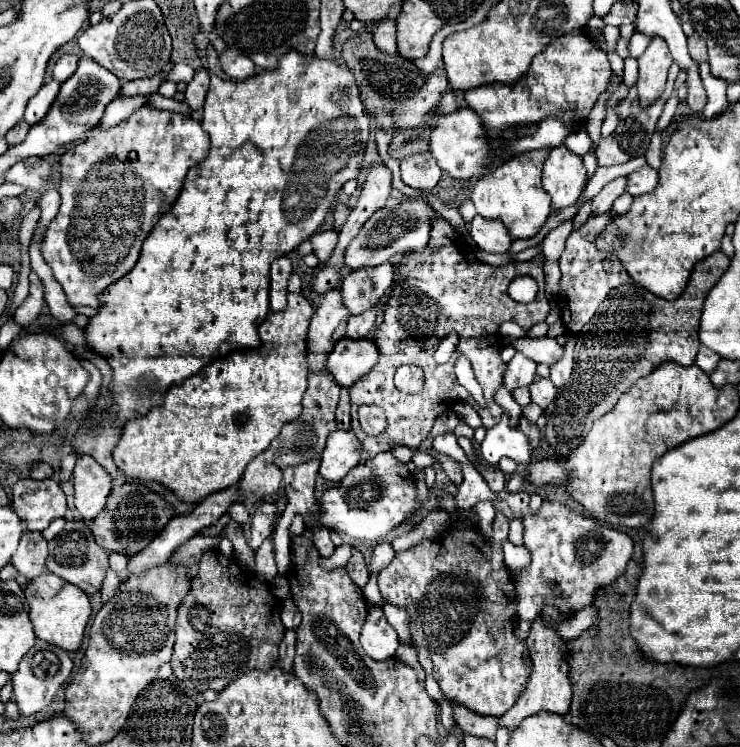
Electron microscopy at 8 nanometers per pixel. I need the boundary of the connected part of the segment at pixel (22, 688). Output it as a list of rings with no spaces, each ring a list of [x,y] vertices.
[[[54,645],[44,647],[32,647],[20,661],[18,671],[12,675],[12,687],[14,687],[14,699],[22,715],[34,715],[42,711],[56,695],[60,685],[68,679],[72,671],[72,659],[68,651],[62,651]]]

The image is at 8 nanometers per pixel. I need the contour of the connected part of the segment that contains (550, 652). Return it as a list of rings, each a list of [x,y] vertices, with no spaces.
[[[544,605],[544,609],[540,611],[540,615],[536,617],[536,621],[532,623],[528,639],[526,639],[526,645],[528,645],[528,651],[530,651],[530,657],[532,657],[532,673],[530,673],[528,685],[526,685],[524,693],[518,697],[516,705],[500,717],[500,725],[508,727],[510,731],[514,731],[516,725],[522,719],[530,717],[530,715],[536,715],[536,713],[542,713],[542,711],[564,715],[568,711],[568,707],[570,707],[570,699],[572,699],[570,665],[568,665],[566,653],[562,651],[562,649],[566,649],[568,641],[564,637],[560,637],[560,633],[556,631],[556,627],[546,625],[544,619],[550,619],[552,625],[558,625],[562,621],[570,621],[572,615],[562,613],[556,605]]]

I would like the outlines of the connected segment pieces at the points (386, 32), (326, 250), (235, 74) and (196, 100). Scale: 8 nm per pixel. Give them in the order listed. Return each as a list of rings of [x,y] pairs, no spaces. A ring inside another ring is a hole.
[[[390,17],[378,21],[378,25],[374,29],[374,41],[376,41],[378,49],[392,55],[396,51],[396,21]]]
[[[332,229],[332,231],[320,231],[320,233],[314,233],[310,237],[310,243],[314,247],[314,255],[320,259],[320,265],[330,257],[332,249],[336,247],[336,239],[338,239],[338,233]]]
[[[226,49],[226,51],[220,53],[220,67],[232,79],[246,79],[246,77],[250,77],[250,75],[256,73],[254,63],[250,59],[246,59],[246,55],[230,51],[230,49]]]
[[[198,69],[194,79],[188,83],[186,87],[186,99],[184,103],[190,107],[190,109],[200,109],[202,103],[204,103],[204,97],[206,97],[206,91],[208,91],[208,83],[210,83],[210,73],[206,69]]]

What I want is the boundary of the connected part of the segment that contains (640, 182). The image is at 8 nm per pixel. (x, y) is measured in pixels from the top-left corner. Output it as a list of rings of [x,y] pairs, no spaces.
[[[644,165],[640,167],[638,171],[634,171],[630,177],[628,177],[628,185],[626,185],[626,191],[634,197],[638,195],[644,195],[644,193],[650,193],[654,191],[658,183],[658,171],[652,169],[650,165]]]

